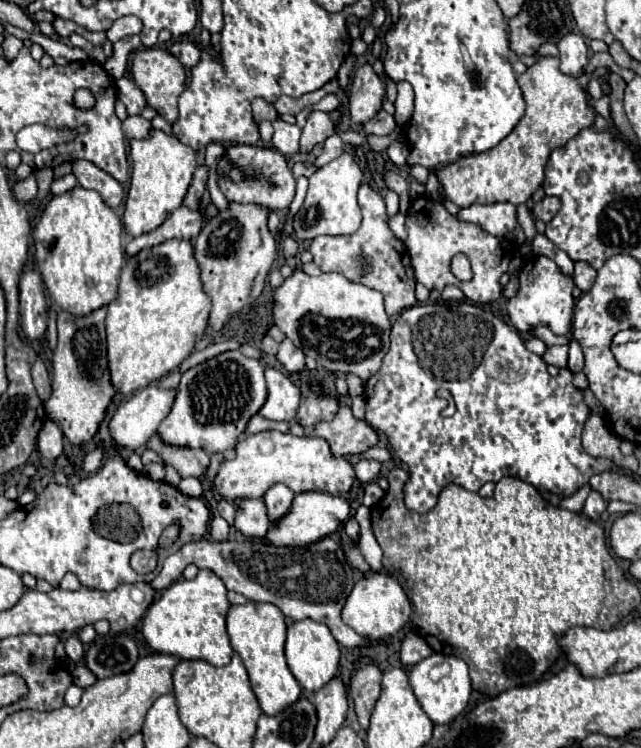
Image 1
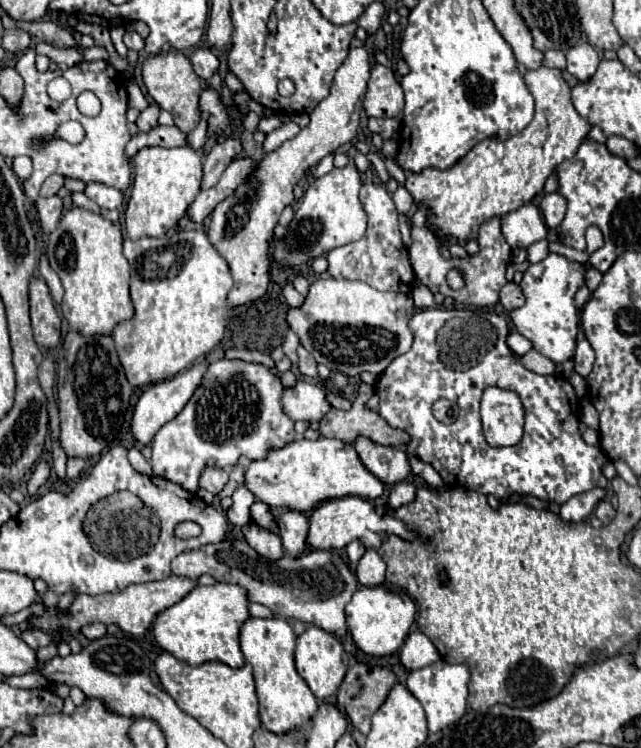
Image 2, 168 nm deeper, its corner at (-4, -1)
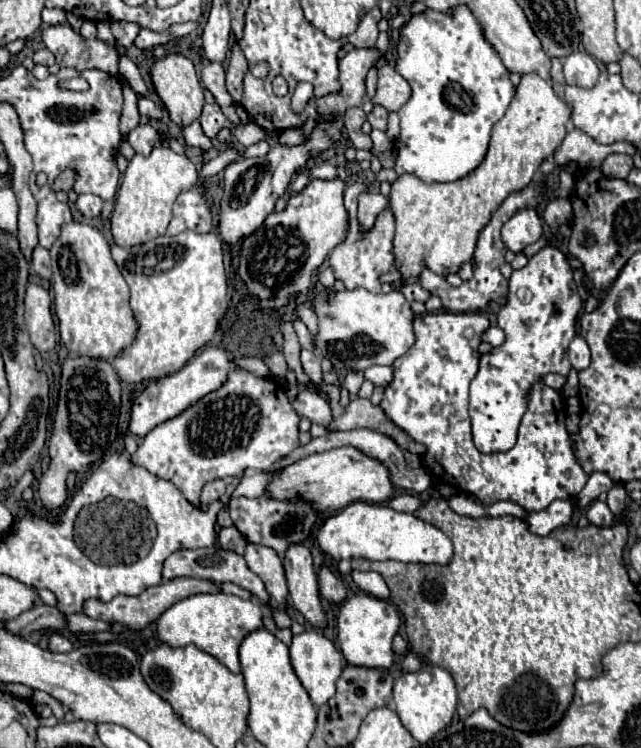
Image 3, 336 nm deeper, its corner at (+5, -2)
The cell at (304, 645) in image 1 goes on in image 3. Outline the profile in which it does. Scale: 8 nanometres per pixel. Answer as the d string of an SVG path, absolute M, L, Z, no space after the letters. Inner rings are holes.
M308 629L300 635L294 635L290 643L290 661L292 661L294 673L298 675L300 683L304 685L304 689L308 691L310 699L316 705L324 705L336 693L336 681L342 673L342 653L322 633L318 633L316 629Z

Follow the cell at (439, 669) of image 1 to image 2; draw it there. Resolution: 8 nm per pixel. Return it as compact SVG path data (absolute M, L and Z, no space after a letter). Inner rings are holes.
M437 660L425 668L409 672L405 682L407 690L421 702L427 716L429 732L439 732L445 726L457 722L467 708L467 686L469 686L469 668L465 664L449 664L445 660Z

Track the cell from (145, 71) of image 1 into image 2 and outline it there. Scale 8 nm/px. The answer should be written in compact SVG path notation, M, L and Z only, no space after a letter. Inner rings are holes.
M167 52L167 54L155 54L149 56L143 64L143 82L147 86L149 96L159 104L159 108L167 110L173 114L175 126L183 132L191 132L199 120L199 94L201 94L201 78L193 72L191 60L183 52Z

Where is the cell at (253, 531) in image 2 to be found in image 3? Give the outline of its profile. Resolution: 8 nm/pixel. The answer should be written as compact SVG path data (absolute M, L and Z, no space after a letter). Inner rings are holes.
M248 543L244 559L246 559L248 567L266 583L266 589L270 593L268 611L272 613L276 625L278 627L290 627L292 619L290 619L288 609L286 609L288 587L286 587L282 559L278 557L278 553L272 551L270 547Z

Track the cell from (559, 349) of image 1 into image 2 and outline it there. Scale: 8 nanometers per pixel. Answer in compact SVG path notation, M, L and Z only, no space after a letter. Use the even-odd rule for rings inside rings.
M529 350L527 354L523 354L521 358L519 358L519 362L527 368L527 370L531 370L531 372L535 372L535 374L555 374L555 362L551 362L549 358L545 358L543 354L539 354L537 350Z

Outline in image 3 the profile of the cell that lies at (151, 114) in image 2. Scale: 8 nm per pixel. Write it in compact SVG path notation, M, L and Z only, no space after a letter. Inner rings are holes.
M146 123L146 125L138 125L130 131L128 135L128 143L132 145L132 149L140 155L150 155L150 151L160 143L160 135L158 131Z

